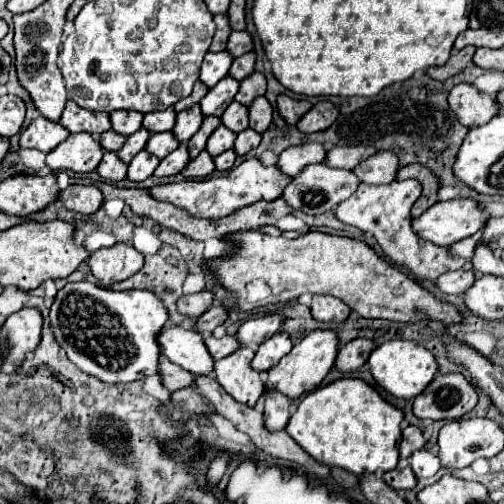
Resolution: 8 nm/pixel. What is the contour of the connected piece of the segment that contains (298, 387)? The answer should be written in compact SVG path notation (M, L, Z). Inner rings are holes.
M315 329L315 331L311 331L275 367L271 367L267 371L269 373L267 391L279 389L289 399L297 399L299 395L313 391L325 379L329 369L335 365L335 357L337 357L337 351L339 351L337 345L339 345L339 339L337 339L337 333L333 329Z

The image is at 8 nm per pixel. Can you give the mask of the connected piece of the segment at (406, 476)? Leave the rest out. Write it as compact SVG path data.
M393 469L393 471L387 471L383 475L383 479L395 491L407 491L407 489L413 489L417 485L417 479L415 479L411 469Z

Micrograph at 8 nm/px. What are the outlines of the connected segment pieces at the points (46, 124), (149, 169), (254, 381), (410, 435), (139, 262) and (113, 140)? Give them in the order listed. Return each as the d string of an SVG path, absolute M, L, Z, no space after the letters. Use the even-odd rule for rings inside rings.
M37 117L19 137L19 145L21 147L35 147L43 153L53 151L59 143L63 143L69 137L69 131L59 125L59 123L51 123L49 119Z
M139 151L139 155L129 163L127 179L129 181L145 181L147 177L153 175L155 167L159 165L159 159L147 151Z
M239 347L225 359L215 361L215 377L217 383L237 401L247 407L255 407L259 397L265 393L265 381L261 373L251 369L253 351L247 347Z
M413 425L405 427L405 429L403 429L403 443L401 443L401 457L405 459L405 457L409 457L413 451L423 449L425 443L427 443L427 439L423 437L423 433L421 433L419 427L413 427Z
M117 243L115 247L93 251L87 263L99 283L109 287L135 275L143 267L143 255L137 253L131 245Z
M107 131L107 133L99 135L101 147L103 147L105 151L113 151L113 153L117 153L117 151L123 147L125 139L127 139L127 137L123 137L123 135L115 135L115 131Z

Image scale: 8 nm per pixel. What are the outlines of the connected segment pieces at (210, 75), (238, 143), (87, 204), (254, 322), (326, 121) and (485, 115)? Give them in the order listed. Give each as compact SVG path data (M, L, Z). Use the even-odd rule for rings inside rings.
M221 51L221 53L207 53L205 59L203 59L203 65L201 65L199 81L203 85L207 85L209 89L215 87L229 73L231 63L233 63L233 59L225 51Z
M247 129L247 131L241 131L241 133L237 135L233 151L235 151L235 153L241 157L241 155L245 155L247 151L255 149L259 143L261 143L261 135L259 135L257 131L251 131L251 129Z
M71 185L65 191L61 191L59 201L75 213L93 215L103 205L103 193L97 187L91 185Z
M269 313L265 317L257 317L257 319L249 319L245 321L239 331L237 331L237 339L241 345L251 345L251 343L263 343L269 337L273 337L275 333L281 331L281 325L285 321L285 315L281 313Z
M321 101L321 103L313 105L311 111L301 117L301 121L297 123L297 129L307 135L317 133L317 131L331 127L337 117L339 117L339 109L331 101Z
M455 85L449 93L449 107L465 127L485 125L499 113L495 97L477 91L473 85Z

